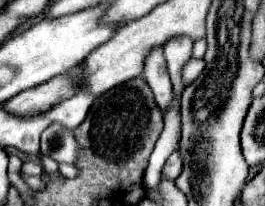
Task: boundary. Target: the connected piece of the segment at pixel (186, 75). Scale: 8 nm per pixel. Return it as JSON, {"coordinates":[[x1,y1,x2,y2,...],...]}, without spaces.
{"coordinates":[[191,58,184,66,182,71,182,79,186,85,191,84,200,75,200,72,206,67,203,59]]}

